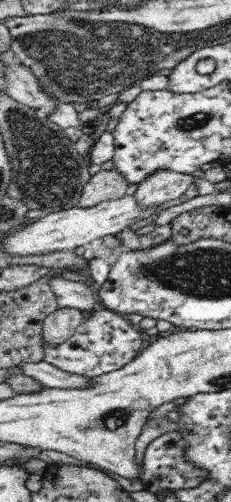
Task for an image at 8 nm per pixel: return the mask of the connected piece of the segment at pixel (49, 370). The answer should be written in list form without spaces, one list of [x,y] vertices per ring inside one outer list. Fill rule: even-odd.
[[[45,360],[35,363],[20,363],[19,365],[23,375],[32,376],[47,388],[84,389],[94,385],[93,376],[67,372]]]

